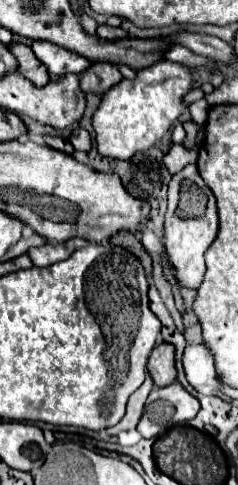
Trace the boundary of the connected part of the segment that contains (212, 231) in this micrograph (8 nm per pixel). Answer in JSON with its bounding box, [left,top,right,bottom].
[165,164,217,290]

